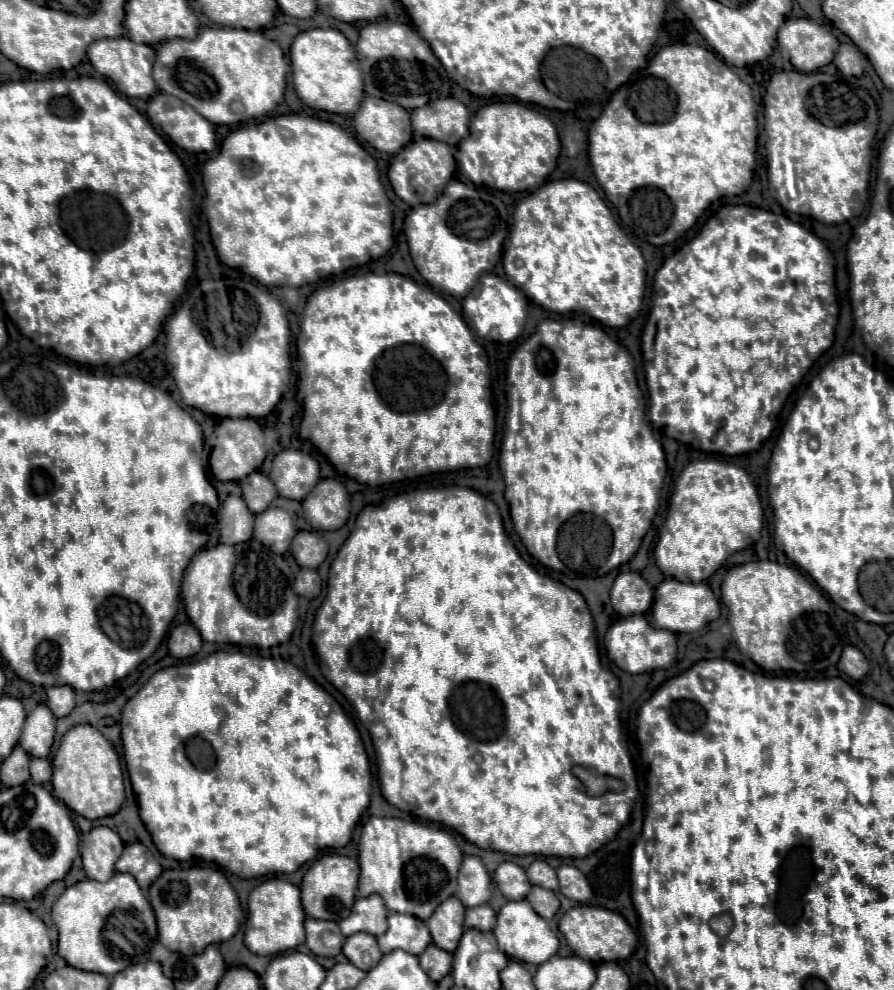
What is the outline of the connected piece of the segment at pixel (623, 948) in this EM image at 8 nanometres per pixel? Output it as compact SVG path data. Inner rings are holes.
M581 904L581 906L571 908L569 912L565 912L561 916L559 930L563 932L563 936L569 944L569 948L573 950L573 954L591 962L591 964L625 960L625 958L631 956L631 952L637 946L637 936L631 930L631 926L625 922L625 918L617 912L611 912L611 910L601 908L601 906Z

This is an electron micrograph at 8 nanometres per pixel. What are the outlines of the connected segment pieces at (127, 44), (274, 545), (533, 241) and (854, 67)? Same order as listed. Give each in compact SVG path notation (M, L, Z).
M121 36L121 38L103 38L103 40L95 40L87 48L87 58L93 64L93 68L99 74L103 74L105 78L109 78L119 88L119 92L123 92L125 96L147 100L153 94L157 94L157 84L151 76L153 62L155 62L155 50L151 46L131 42L125 36Z
M267 508L263 514L255 516L255 540L275 554L285 554L295 534L297 528L291 516L281 508Z
M575 178L549 180L515 206L511 236L504 244L503 268L513 286L519 286L529 300L549 312L583 312L603 326L619 328L629 324L641 310L645 290L645 260L641 250L621 230L593 186Z
M843 44L837 52L833 64L841 70L843 76L861 76L863 74L863 54L853 44Z

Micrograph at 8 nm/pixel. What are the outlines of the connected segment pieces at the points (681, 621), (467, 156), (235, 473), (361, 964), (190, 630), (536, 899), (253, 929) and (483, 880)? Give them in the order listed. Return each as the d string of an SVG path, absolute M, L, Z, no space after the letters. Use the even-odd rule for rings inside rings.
M675 578L663 580L655 588L655 602L646 613L646 619L655 628L665 628L671 632L697 632L703 628L707 622L719 618L719 602L713 596L711 588L705 582L691 584L691 582L679 582Z
M495 102L471 120L469 135L458 145L456 161L477 187L501 192L523 192L543 184L557 162L559 138L549 118L521 102Z
M223 418L217 430L201 430L201 433L203 434L202 458L205 470L209 462L211 472L217 480L237 482L261 468L265 460L265 442L263 442L263 430L253 418ZM212 440L215 440L215 446Z
M367 932L349 936L343 944L343 954L349 958L351 964L355 964L359 970L365 970L365 972L369 968L373 968L383 956L383 952L377 946L375 936L367 934Z
M189 622L179 624L171 630L169 638L167 638L167 648L169 654L175 658L189 658L195 656L201 650L201 634L197 632L197 628Z
M533 886L531 892L527 894L527 900L531 902L533 910L545 920L551 920L559 910L559 898L555 896L555 892L541 886Z
M281 878L265 880L261 886L257 886L249 894L249 916L245 922L245 946L253 954L259 954L259 956L293 950L305 942L303 920L305 920L305 914L299 902L299 888Z
M465 856L459 876L457 876L457 892L455 896L463 902L463 906L473 908L487 904L491 898L491 878L477 856Z

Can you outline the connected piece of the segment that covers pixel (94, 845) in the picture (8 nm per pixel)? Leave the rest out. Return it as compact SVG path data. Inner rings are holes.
M97 826L83 836L81 858L87 878L107 882L115 872L115 862L123 852L123 842L115 830L109 826ZM115 846L115 854L113 854Z

